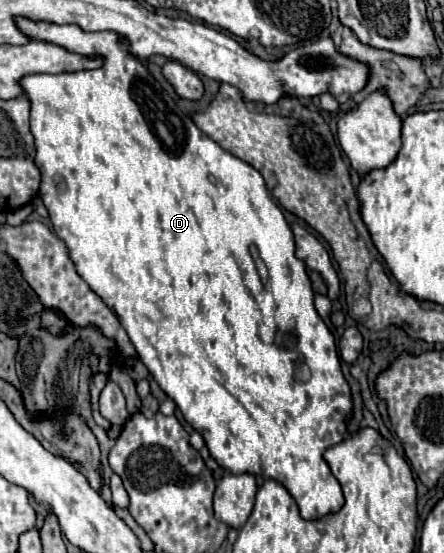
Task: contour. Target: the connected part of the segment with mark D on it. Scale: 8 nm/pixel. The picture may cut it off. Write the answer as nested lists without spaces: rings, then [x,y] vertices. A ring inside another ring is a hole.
[[[22,17],[16,19],[22,33],[26,33],[32,39],[56,43],[72,53],[82,55],[102,55],[104,65],[94,71],[76,71],[76,73],[58,73],[58,75],[28,75],[22,79],[22,87],[28,93],[28,99],[32,103],[30,113],[30,129],[36,143],[36,167],[42,173],[42,185],[40,185],[40,197],[50,213],[50,221],[54,225],[56,235],[68,245],[70,257],[76,263],[76,271],[80,277],[90,285],[90,289],[102,297],[102,301],[116,313],[122,327],[126,329],[132,345],[138,351],[140,361],[146,365],[154,381],[160,385],[160,389],[178,405],[182,411],[186,423],[190,423],[202,437],[210,451],[210,457],[224,469],[228,469],[234,475],[250,473],[258,475],[262,479],[274,479],[280,485],[286,487],[286,491],[296,501],[302,519],[314,521],[322,519],[330,513],[338,513],[344,505],[344,495],[338,479],[332,475],[324,451],[332,445],[342,443],[348,437],[346,429],[346,417],[352,415],[352,393],[350,385],[342,375],[340,357],[336,349],[334,335],[326,327],[326,323],[320,319],[320,315],[314,309],[314,291],[310,287],[310,279],[304,267],[304,261],[300,261],[294,255],[294,235],[288,227],[280,207],[272,201],[266,183],[262,175],[246,161],[234,157],[232,153],[224,151],[220,145],[216,145],[208,135],[204,135],[190,117],[186,117],[174,103],[174,99],[168,95],[166,89],[160,87],[160,83],[148,73],[148,69],[120,45],[120,37],[114,33],[84,33],[82,29],[76,29],[76,25],[48,25],[48,23],[36,23],[36,21],[24,21]],[[60,175],[66,181],[66,191],[58,193],[54,187],[54,177]],[[250,247],[258,249],[260,259],[268,267],[268,283],[264,285],[260,281],[260,275],[256,271],[256,263],[252,259]],[[276,331],[282,333],[294,333],[296,347],[284,349],[276,343]]]

